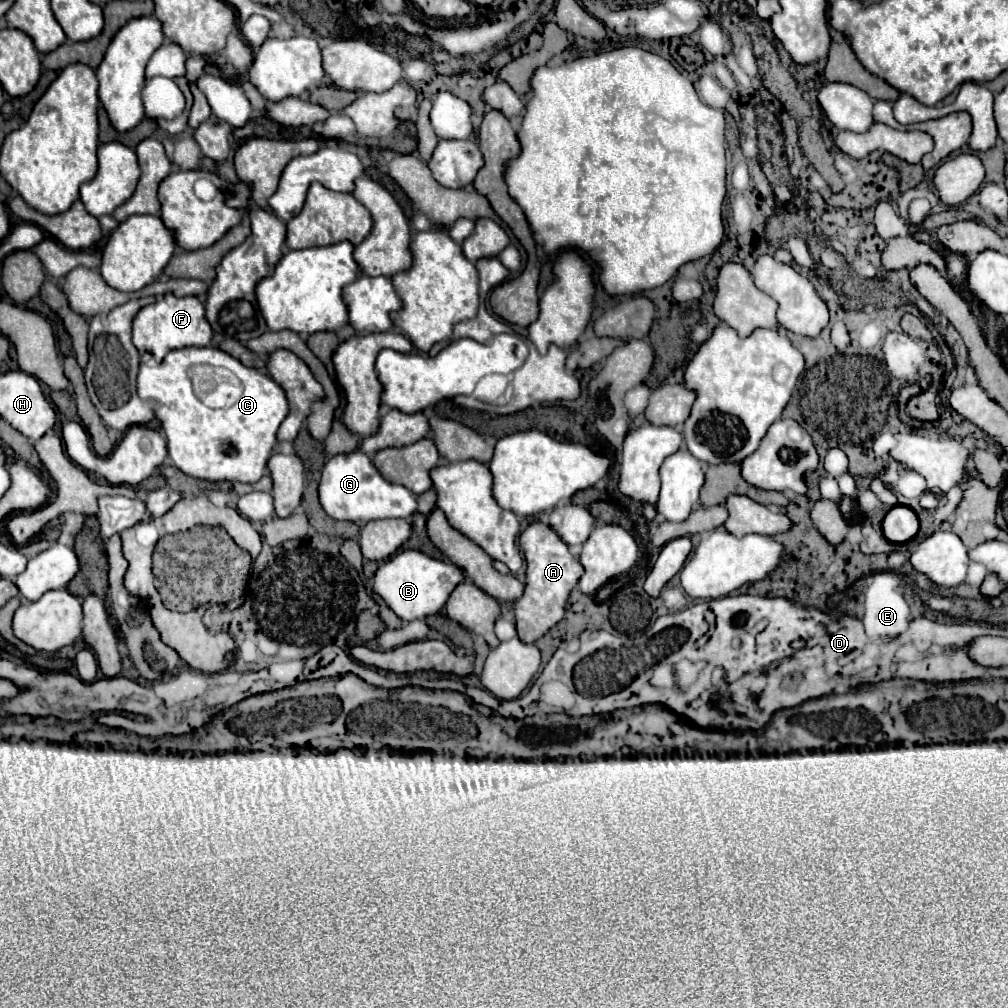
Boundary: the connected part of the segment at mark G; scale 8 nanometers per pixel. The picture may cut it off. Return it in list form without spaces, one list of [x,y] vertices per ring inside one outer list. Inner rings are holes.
[[[362,450],[332,456],[326,460],[318,484],[318,496],[324,512],[334,520],[366,524],[380,518],[410,518],[416,512],[416,496],[400,484],[386,482],[372,466],[370,456],[366,456]]]

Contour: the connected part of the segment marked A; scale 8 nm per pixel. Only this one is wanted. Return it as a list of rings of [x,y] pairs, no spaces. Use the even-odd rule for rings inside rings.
[[[534,522],[522,532],[520,548],[526,558],[526,588],[520,600],[514,602],[514,616],[520,640],[524,640],[524,644],[530,644],[542,638],[554,624],[564,618],[568,594],[578,584],[584,568],[578,558],[568,552],[568,546],[560,540],[560,536],[542,522]]]

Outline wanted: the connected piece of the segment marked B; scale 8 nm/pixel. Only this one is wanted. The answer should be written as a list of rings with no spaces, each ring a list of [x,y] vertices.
[[[402,550],[398,554],[394,554],[392,558],[388,558],[376,570],[372,590],[384,598],[384,602],[390,606],[390,610],[402,622],[410,622],[410,620],[438,614],[444,608],[444,604],[446,604],[448,596],[452,594],[452,590],[456,588],[456,584],[460,584],[462,580],[464,580],[462,570],[458,566],[454,566],[452,562],[434,560],[418,550]]]

